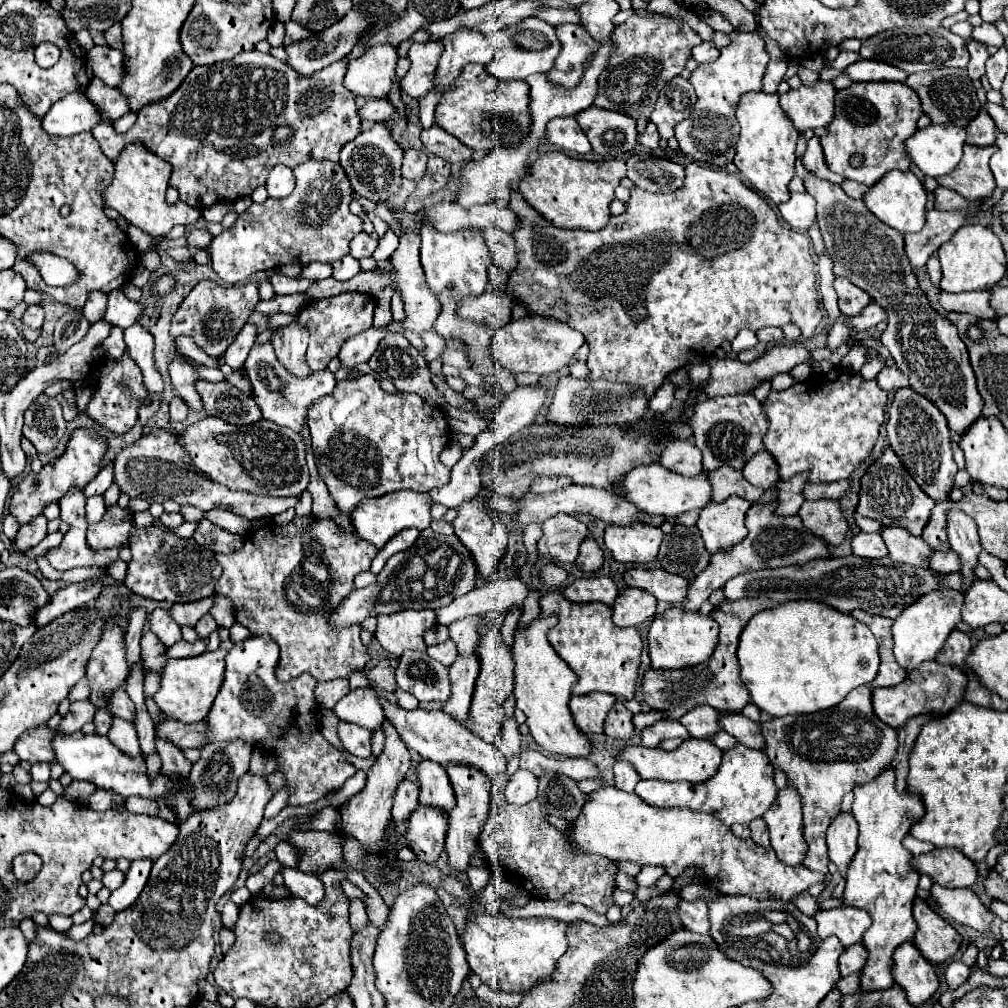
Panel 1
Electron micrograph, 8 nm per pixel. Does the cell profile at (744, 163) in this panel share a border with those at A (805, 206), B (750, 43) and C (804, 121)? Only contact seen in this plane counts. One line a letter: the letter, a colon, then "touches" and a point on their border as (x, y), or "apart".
A: touches (784, 201)
B: touches (737, 121)
C: touches (787, 117)

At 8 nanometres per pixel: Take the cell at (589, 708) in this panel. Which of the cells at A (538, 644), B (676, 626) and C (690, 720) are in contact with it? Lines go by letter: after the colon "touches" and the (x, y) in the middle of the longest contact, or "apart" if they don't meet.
A: touches (573, 719)
B: apart
C: apart

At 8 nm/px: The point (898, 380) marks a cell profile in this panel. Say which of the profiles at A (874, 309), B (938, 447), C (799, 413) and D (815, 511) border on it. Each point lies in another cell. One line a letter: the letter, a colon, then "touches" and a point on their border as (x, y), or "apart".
A: apart
B: touches (901, 389)
C: touches (880, 386)
D: apart

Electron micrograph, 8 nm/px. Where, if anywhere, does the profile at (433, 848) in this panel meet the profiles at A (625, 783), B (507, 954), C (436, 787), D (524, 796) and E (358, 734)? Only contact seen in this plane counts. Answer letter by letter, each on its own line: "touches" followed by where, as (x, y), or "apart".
A: apart
B: apart
C: touches (435, 808)
D: apart
E: apart

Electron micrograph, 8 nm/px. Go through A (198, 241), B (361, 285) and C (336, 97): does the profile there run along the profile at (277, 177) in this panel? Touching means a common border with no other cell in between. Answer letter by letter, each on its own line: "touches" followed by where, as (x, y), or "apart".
A: apart
B: apart
C: touches (274, 166)

